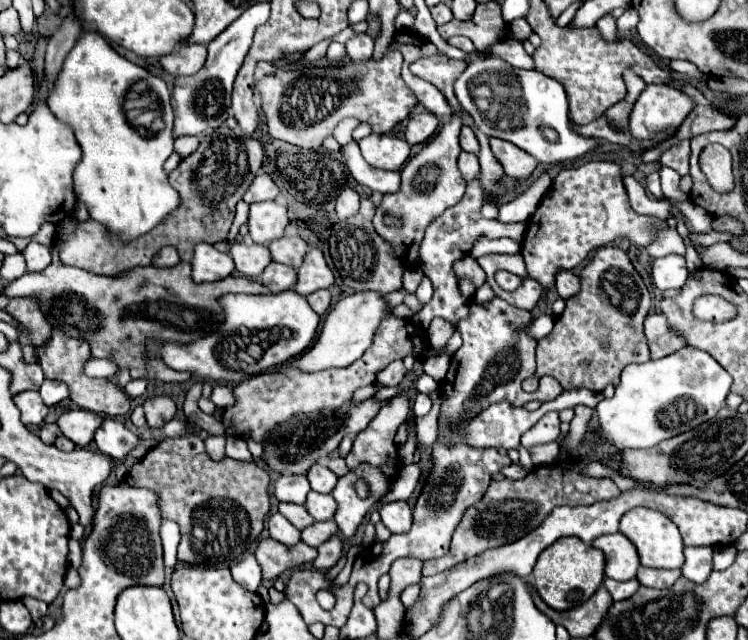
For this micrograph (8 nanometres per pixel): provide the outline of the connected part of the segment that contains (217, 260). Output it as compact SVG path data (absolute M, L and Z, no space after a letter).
M200 243L194 247L194 257L192 257L190 265L192 265L194 283L220 281L224 277L230 277L234 271L232 257L224 251L218 251L210 243Z

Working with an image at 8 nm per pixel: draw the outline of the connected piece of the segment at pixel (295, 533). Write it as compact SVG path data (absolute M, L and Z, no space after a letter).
M272 513L268 517L268 533L272 539L284 543L284 545L296 545L300 541L300 531L288 523L286 517L282 517L280 513Z

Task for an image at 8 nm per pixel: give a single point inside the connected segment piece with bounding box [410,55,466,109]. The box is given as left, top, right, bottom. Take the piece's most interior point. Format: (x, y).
(440, 71)

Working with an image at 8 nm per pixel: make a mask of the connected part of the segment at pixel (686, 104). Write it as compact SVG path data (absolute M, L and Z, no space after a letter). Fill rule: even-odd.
M646 85L634 103L630 115L630 131L636 139L664 139L674 133L694 101L672 85Z

